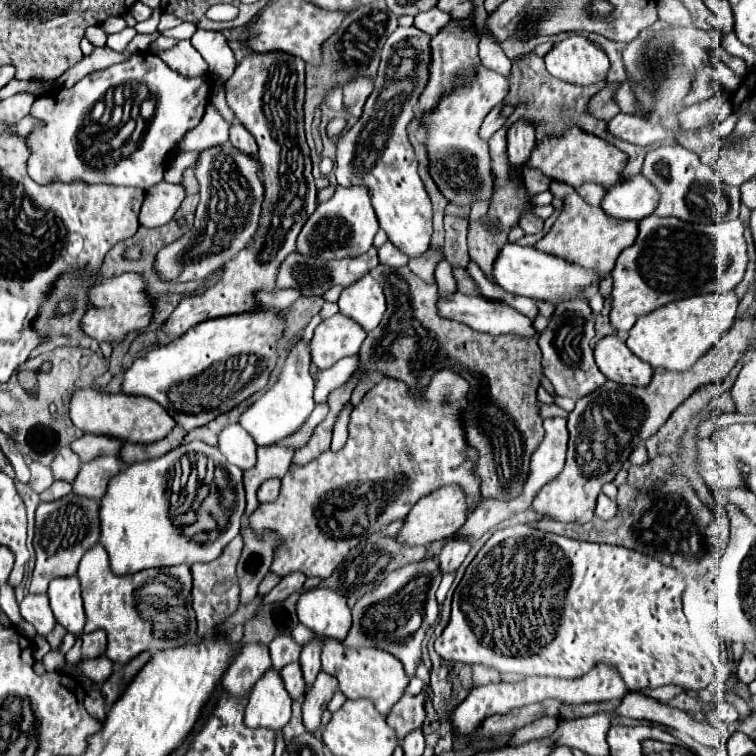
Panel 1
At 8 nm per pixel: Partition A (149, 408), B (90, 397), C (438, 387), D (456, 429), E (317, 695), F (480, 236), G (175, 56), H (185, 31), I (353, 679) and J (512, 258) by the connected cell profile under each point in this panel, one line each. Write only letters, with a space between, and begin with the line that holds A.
A B
C D
E
F
G
H
I
J

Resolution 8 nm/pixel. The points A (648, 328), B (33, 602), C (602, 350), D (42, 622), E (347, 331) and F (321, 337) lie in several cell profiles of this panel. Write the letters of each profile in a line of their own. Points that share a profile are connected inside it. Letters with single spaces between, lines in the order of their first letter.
A
B D
C
E F

